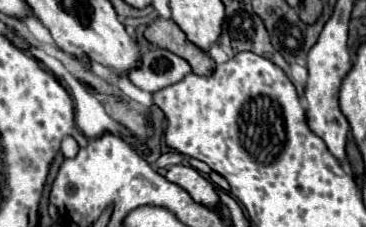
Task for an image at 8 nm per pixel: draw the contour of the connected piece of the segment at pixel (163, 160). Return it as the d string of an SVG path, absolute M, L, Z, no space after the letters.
M169 150L165 154L161 154L155 162L155 168L169 168L173 164L185 164L187 162L187 156L185 154L179 154L175 150Z

